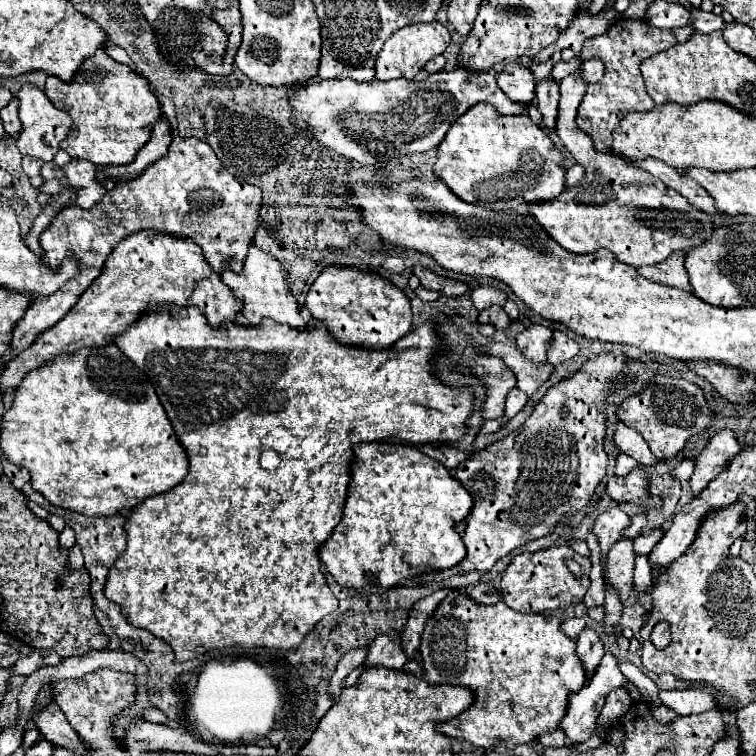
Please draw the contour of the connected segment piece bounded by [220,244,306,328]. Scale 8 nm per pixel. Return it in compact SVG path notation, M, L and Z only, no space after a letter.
M252 244L250 250L248 250L248 256L244 258L244 266L242 266L240 274L230 270L232 258L224 258L224 260L226 260L226 266L220 272L222 282L236 294L236 298L242 300L242 316L250 324L260 324L262 318L272 318L276 322L290 324L294 328L306 326L306 322L302 320L302 316L298 312L300 304L292 296L290 286L288 286L288 272L284 270L284 266L272 254L268 254L262 248L258 248L256 244Z

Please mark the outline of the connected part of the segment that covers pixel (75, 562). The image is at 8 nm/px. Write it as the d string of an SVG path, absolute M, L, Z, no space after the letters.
M74 544L70 550L68 550L68 564L66 568L84 568L84 558L82 558L82 550L78 544Z

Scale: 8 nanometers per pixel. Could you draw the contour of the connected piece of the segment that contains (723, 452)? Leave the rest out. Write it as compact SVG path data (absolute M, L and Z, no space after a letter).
M724 428L710 438L708 446L698 454L696 470L690 478L694 496L698 496L708 486L708 482L712 482L712 478L716 478L720 472L726 470L728 462L736 456L736 452L740 452L736 432Z

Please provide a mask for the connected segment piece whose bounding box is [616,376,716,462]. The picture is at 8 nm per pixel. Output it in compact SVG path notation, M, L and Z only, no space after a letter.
M672 378L672 386L668 384L644 384L644 388L638 394L628 396L618 408L616 416L630 428L638 430L644 440L648 442L652 454L658 458L658 462L672 462L682 452L686 440L694 434L704 432L712 420L716 418L716 412L710 408L704 392L684 380L684 378Z

